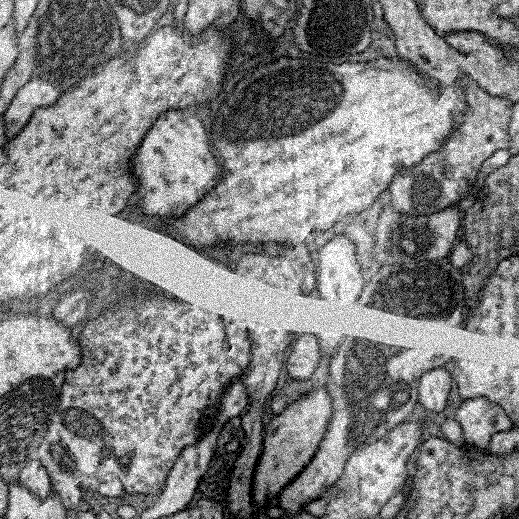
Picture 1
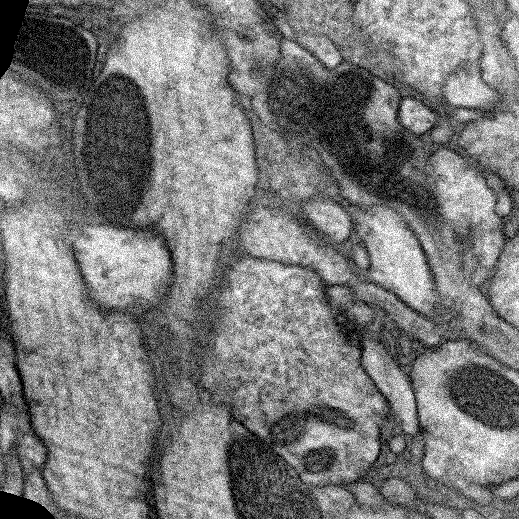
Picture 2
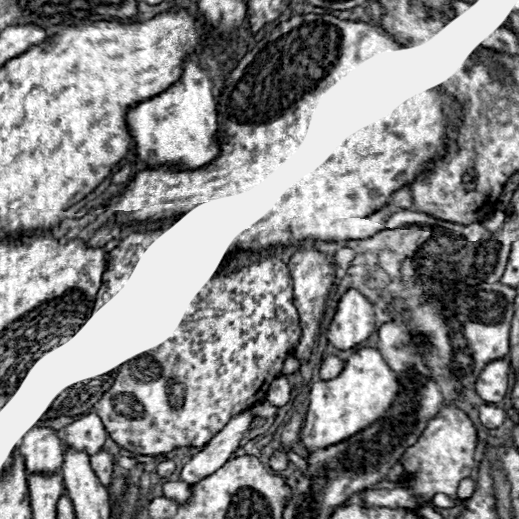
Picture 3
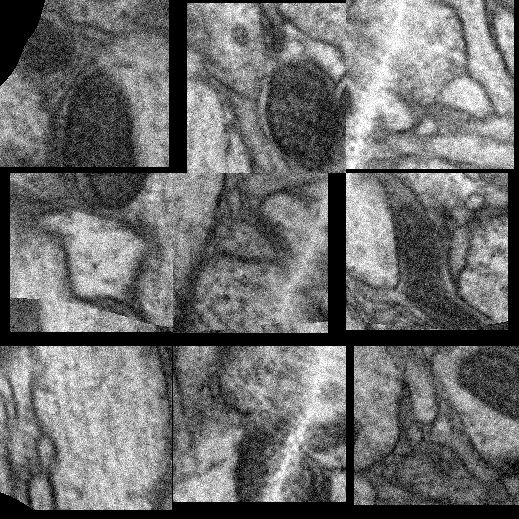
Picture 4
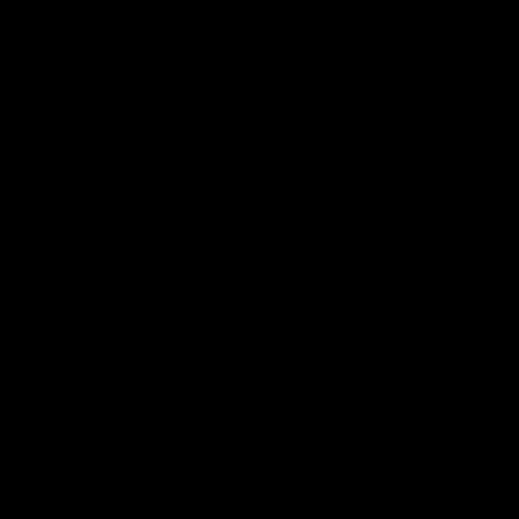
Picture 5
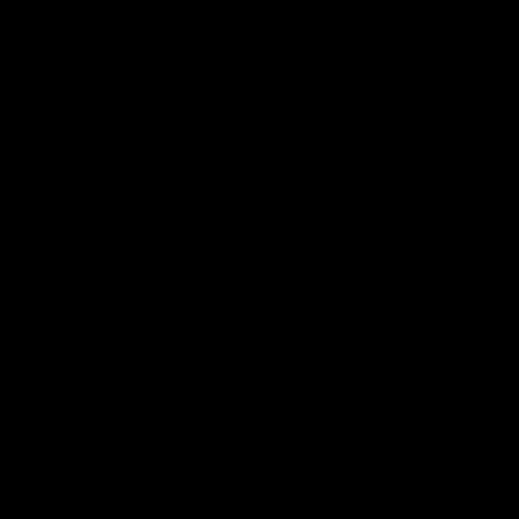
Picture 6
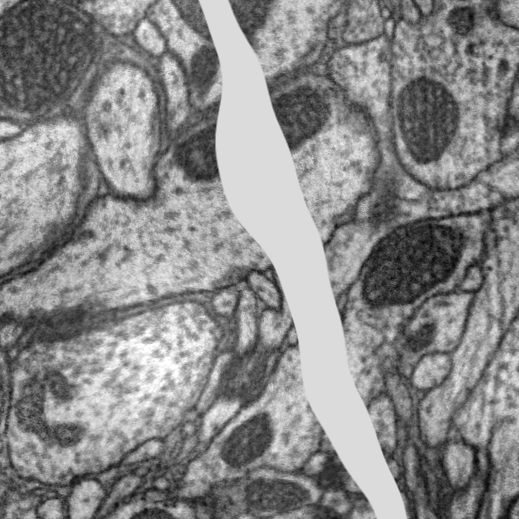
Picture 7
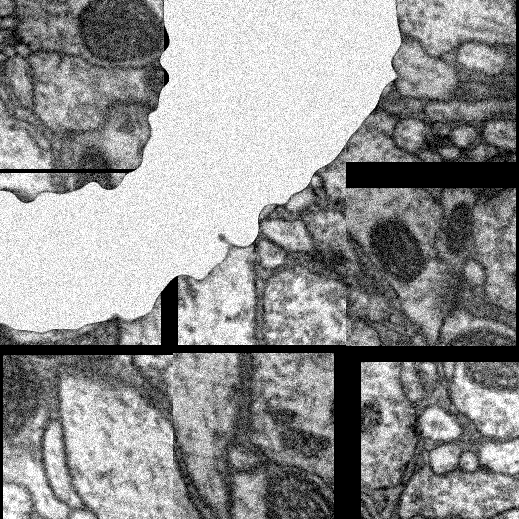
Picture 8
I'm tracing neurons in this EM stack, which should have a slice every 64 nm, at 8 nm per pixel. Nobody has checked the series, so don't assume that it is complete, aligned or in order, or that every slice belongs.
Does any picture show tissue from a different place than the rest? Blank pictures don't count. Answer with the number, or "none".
none

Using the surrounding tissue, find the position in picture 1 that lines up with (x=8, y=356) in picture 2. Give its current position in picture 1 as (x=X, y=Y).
(x=39, y=105)

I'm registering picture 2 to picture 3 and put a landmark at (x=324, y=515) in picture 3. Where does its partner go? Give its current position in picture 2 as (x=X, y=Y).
(x=491, y=317)

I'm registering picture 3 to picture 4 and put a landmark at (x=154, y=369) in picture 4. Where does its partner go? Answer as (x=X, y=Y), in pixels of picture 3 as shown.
(x=84, y=183)

